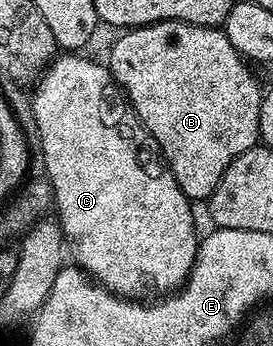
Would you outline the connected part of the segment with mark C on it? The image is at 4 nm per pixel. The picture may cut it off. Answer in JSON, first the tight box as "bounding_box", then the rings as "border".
{"bounding_box":[32,54,200,298],"border":[[[58,54],[46,65],[41,76],[38,77],[34,88],[34,100],[32,107],[35,124],[38,127],[40,146],[44,156],[46,167],[46,179],[49,180],[54,191],[53,207],[58,208],[56,219],[62,225],[62,234],[65,243],[74,251],[77,267],[89,274],[97,283],[109,292],[117,296],[127,298],[154,298],[159,294],[170,294],[186,283],[188,274],[194,265],[194,259],[198,253],[198,242],[200,232],[194,229],[194,212],[192,202],[182,193],[174,175],[170,173],[170,167],[162,158],[162,152],[157,142],[150,137],[144,125],[138,122],[134,115],[129,100],[126,99],[123,91],[118,86],[117,80],[110,74],[109,67],[105,63],[97,64],[94,60],[82,56],[86,54]]]}

